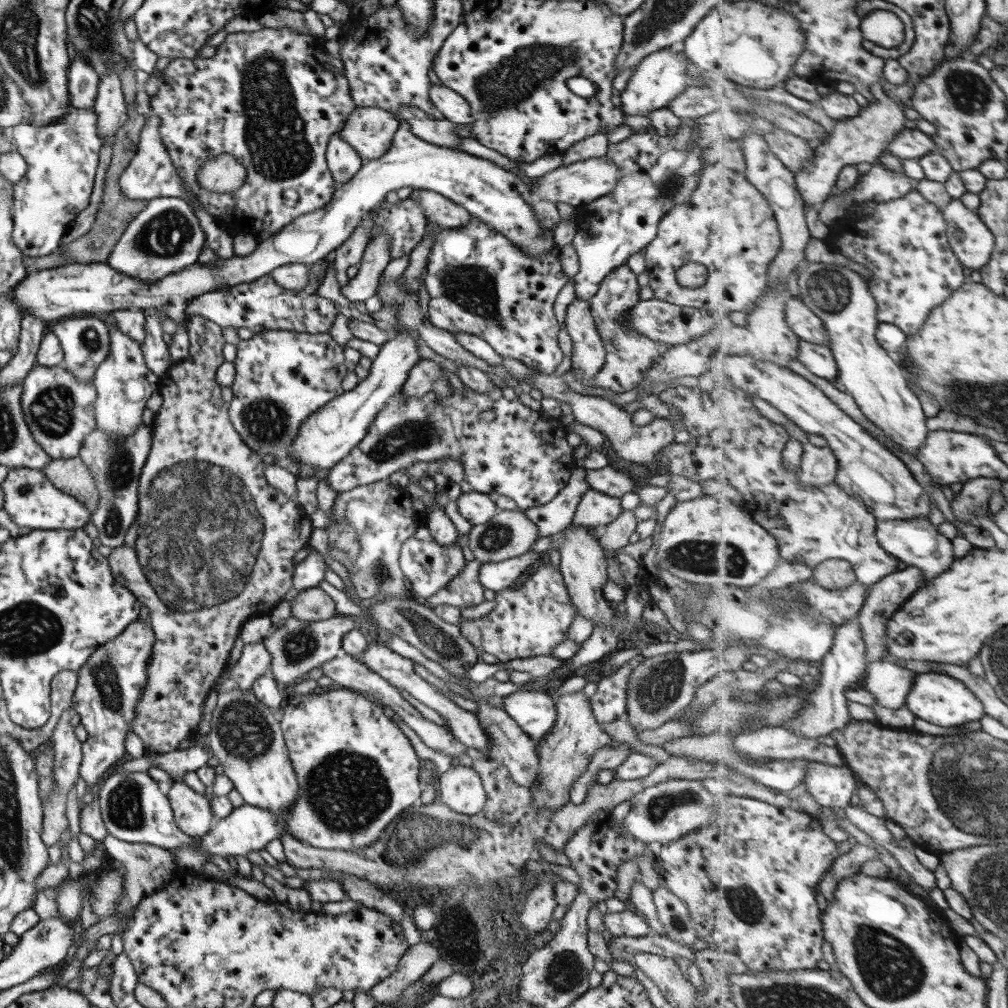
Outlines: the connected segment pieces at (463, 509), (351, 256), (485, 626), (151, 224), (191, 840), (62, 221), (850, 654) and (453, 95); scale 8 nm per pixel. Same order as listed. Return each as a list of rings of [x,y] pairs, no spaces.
[[[478,491],[462,492],[456,500],[460,515],[473,525],[484,524],[496,514],[497,506],[491,495]]]
[[[377,209],[372,210],[370,215],[361,221],[361,224],[356,227],[354,232],[334,252],[334,267],[337,270],[336,278],[340,287],[344,287],[350,280],[347,277],[346,270],[352,265],[358,266],[363,257],[370,238],[370,230],[374,226],[372,220],[375,210]]]
[[[551,562],[542,564],[538,570],[534,570],[524,584],[507,590],[496,592],[496,606],[486,616],[476,620],[461,620],[459,632],[476,648],[479,655],[492,654],[499,662],[508,662],[514,658],[530,658],[531,656],[552,656],[552,648],[564,640],[567,640],[568,629],[577,616],[575,607],[568,597],[564,587],[563,577],[558,568],[554,568]]]
[[[162,196],[149,200],[148,206],[128,224],[108,257],[110,268],[143,284],[152,284],[184,270],[197,262],[206,243],[206,234],[193,210],[181,198]]]
[[[118,771],[107,776],[97,787],[100,797],[101,817],[108,834],[117,840],[152,844],[174,852],[182,845],[196,845],[199,838],[187,836],[175,823],[168,795],[160,790],[156,780],[148,772]]]
[[[72,109],[72,111],[72,114],[62,116],[60,120],[46,127],[20,124],[9,130],[15,151],[27,163],[26,174],[13,184],[14,202],[10,212],[13,223],[12,244],[22,250],[22,255],[34,258],[56,251],[71,222],[90,204],[96,169],[100,164],[99,152],[103,146],[97,134],[97,113],[95,110]]]
[[[854,618],[847,624],[837,628],[837,642],[826,658],[822,660],[822,676],[820,686],[815,693],[809,694],[809,704],[802,714],[784,726],[794,733],[802,733],[808,737],[820,738],[820,736],[832,735],[834,730],[842,730],[852,724],[852,712],[848,708],[846,691],[853,686],[861,686],[869,669],[868,645],[866,634],[860,618]]]
[[[431,84],[429,98],[434,107],[455,125],[471,125],[474,118],[470,115],[468,102],[454,90],[446,86]]]

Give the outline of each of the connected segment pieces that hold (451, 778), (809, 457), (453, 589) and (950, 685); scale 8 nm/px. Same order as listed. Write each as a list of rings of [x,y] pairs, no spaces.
[[[452,766],[439,778],[440,799],[454,812],[474,815],[486,804],[486,789],[476,769]]]
[[[797,427],[797,431],[805,446],[802,484],[806,488],[822,488],[835,482],[839,473],[839,458],[832,446],[816,446],[810,442],[808,432],[802,427]]]
[[[478,560],[467,562],[463,572],[450,580],[448,587],[429,599],[426,599],[427,608],[438,606],[454,606],[460,609],[478,606],[484,602],[485,589],[478,581],[479,569],[482,563]]]
[[[934,671],[920,673],[916,676],[914,685],[914,690],[908,698],[908,706],[919,718],[928,722],[946,726],[946,728],[956,728],[968,722],[981,721],[987,715],[985,702],[964,681],[948,673]]]

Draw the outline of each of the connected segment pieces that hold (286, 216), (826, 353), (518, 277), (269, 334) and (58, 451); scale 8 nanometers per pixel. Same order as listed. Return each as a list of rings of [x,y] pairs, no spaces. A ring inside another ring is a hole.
[[[263,27],[260,31],[230,33],[226,36],[224,42],[216,46],[214,56],[210,58],[170,59],[170,63],[160,74],[162,76],[162,84],[158,88],[158,93],[149,97],[149,100],[151,110],[160,118],[158,131],[162,143],[167,149],[179,177],[183,180],[183,185],[186,185],[188,191],[192,191],[198,197],[203,210],[218,220],[223,228],[233,236],[240,234],[257,236],[263,230],[271,232],[271,234],[276,233],[286,225],[291,224],[296,218],[315,212],[330,203],[337,186],[325,158],[327,145],[332,134],[340,133],[343,130],[342,128],[344,128],[349,115],[354,112],[357,105],[350,95],[343,61],[326,52],[316,37],[298,34],[292,28]],[[221,155],[232,156],[239,164],[242,164],[243,168],[246,168],[246,181],[234,192],[214,193],[214,191],[208,191],[208,189],[200,187],[196,182],[196,172],[198,172],[198,168],[204,166],[204,160],[214,159]]]
[[[802,339],[799,361],[811,372],[822,378],[828,380],[837,379],[838,375],[840,375],[840,366],[833,351],[828,345]]]
[[[473,216],[470,225],[466,225],[464,228],[442,229],[437,234],[436,240],[434,240],[434,246],[432,246],[430,256],[428,256],[428,266],[426,266],[426,276],[424,278],[424,283],[431,298],[428,304],[428,319],[434,326],[447,330],[449,333],[464,332],[479,336],[488,342],[492,349],[502,358],[520,360],[532,370],[539,373],[552,374],[560,366],[560,362],[564,358],[564,354],[558,344],[558,332],[561,329],[554,315],[554,302],[558,298],[558,292],[568,284],[568,280],[569,276],[564,274],[557,254],[548,252],[544,256],[528,256],[526,252],[522,252],[522,248],[518,248],[502,232],[496,232],[496,230],[490,228],[490,225],[484,224],[484,222]]]
[[[270,330],[255,333],[236,348],[235,379],[231,384],[233,398],[228,406],[236,432],[254,451],[274,454],[274,464],[286,468],[297,478],[316,476],[318,470],[312,466],[294,464],[290,445],[304,420],[344,392],[341,384],[348,370],[344,365],[343,346],[336,343],[329,332]]]
[[[34,364],[22,384],[22,414],[36,442],[51,458],[76,458],[84,444],[86,434],[96,430],[94,403],[97,390],[93,382],[84,384],[61,365]]]

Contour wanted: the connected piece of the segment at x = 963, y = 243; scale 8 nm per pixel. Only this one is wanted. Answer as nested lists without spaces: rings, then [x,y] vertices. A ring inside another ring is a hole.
[[[953,199],[944,209],[949,221],[953,249],[966,267],[981,271],[988,267],[997,248],[997,235],[980,213],[972,212],[960,199]]]

